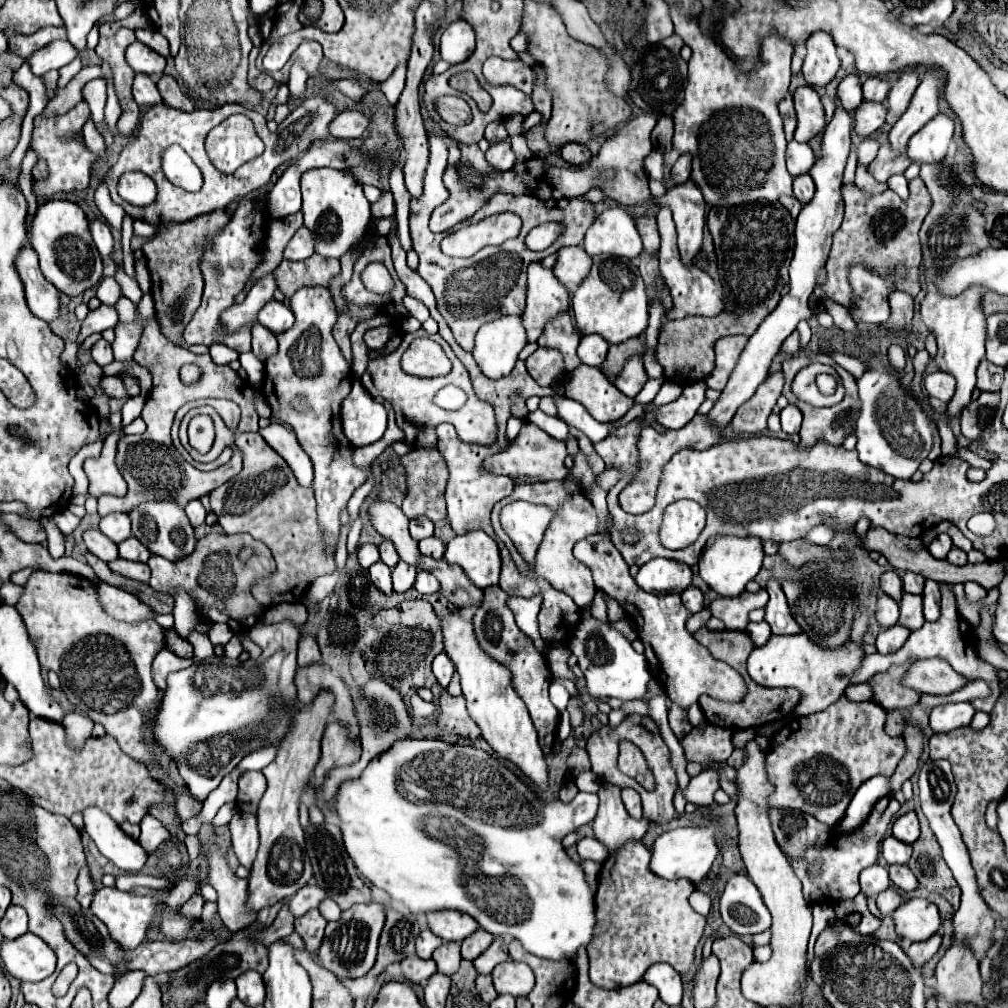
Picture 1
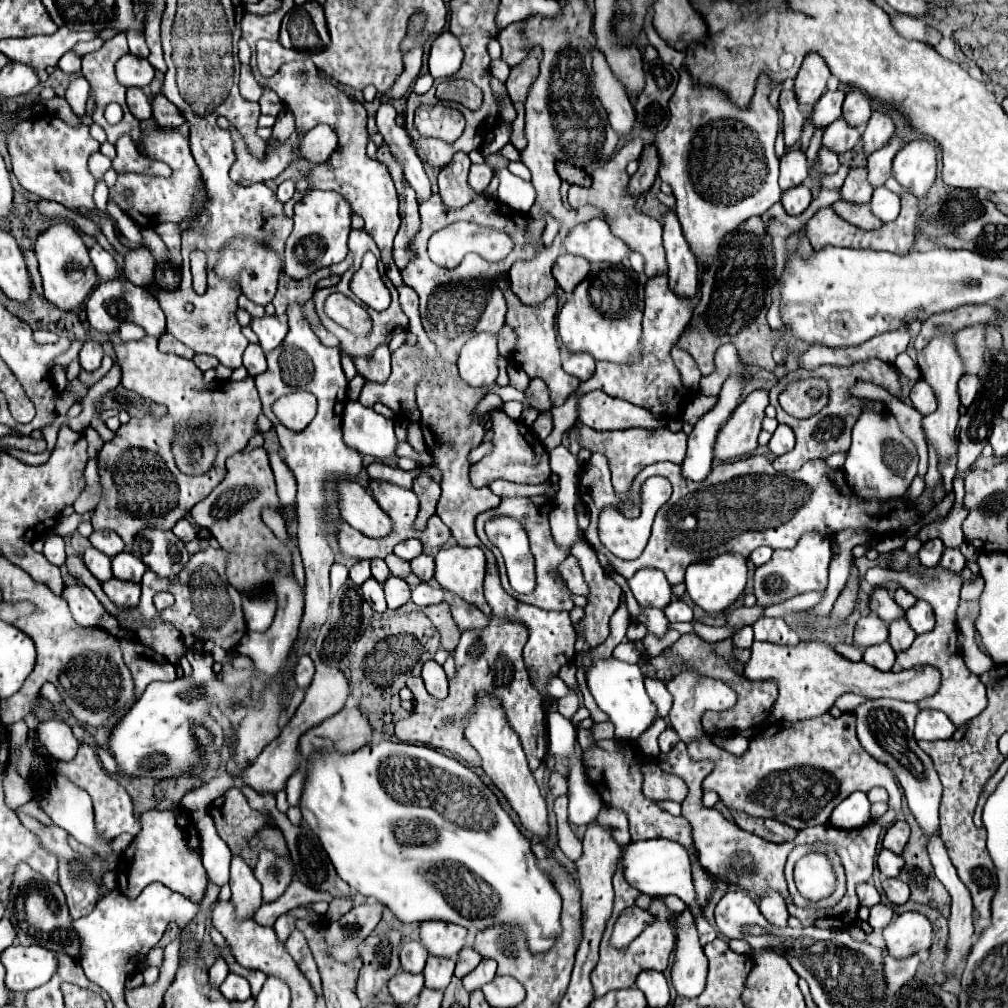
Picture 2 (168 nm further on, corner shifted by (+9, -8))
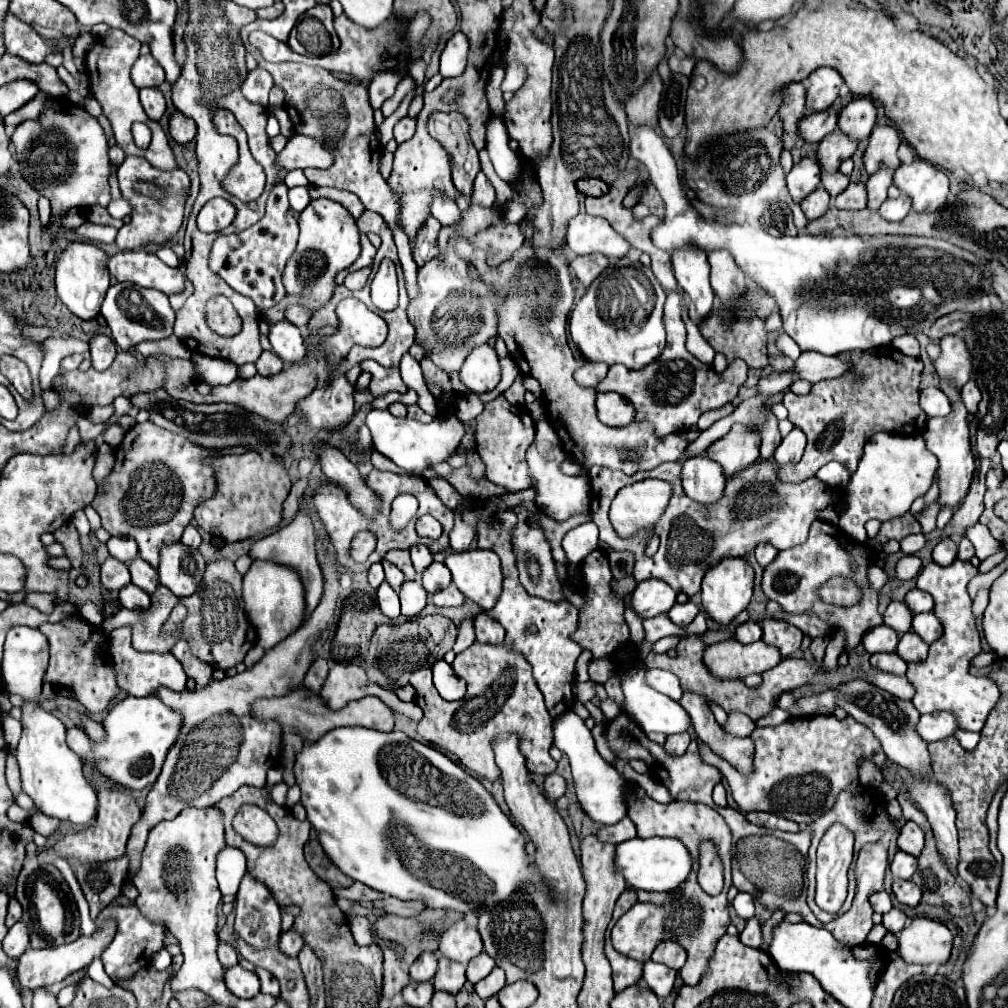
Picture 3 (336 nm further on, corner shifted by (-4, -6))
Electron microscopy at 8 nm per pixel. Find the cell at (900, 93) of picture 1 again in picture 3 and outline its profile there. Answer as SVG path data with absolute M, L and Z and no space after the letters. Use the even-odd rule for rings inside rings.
M877 125L869 137L869 145L863 155L865 171L877 173L883 165L889 165L891 169L897 169L901 163L897 159L897 147L901 143L899 131L891 125Z

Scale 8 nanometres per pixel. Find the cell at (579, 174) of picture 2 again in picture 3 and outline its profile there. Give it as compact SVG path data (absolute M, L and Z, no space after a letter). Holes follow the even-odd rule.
M581 179L577 181L577 189L583 193L583 195L591 195L591 197L601 197L609 191L609 185L603 183L601 179Z

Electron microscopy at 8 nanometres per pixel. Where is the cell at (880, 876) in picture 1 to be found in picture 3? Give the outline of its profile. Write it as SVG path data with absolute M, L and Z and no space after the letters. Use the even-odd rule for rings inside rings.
M877 891L877 893L873 893L871 895L871 905L873 905L873 909L877 911L877 913L887 913L887 911L891 911L891 897L885 893L885 891Z

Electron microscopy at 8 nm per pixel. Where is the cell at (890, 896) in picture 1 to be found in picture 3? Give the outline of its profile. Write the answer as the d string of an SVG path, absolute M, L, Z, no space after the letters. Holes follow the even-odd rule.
M891 909L889 913L885 913L883 915L883 925L885 925L885 929L889 931L889 933L899 933L901 929L903 929L903 925L905 925L905 913L903 911L899 911L899 909Z

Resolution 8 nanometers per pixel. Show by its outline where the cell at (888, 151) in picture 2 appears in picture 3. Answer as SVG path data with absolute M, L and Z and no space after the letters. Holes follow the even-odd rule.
M881 169L867 181L867 207L879 209L881 203L887 199L887 189L893 183L893 169Z

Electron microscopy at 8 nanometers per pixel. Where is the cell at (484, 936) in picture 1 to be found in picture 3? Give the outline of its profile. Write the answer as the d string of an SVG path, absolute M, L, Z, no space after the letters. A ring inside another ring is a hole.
M485 951L479 953L467 965L467 981L471 981L473 985L479 983L481 979L485 979L493 971L493 967L495 967L495 961Z

